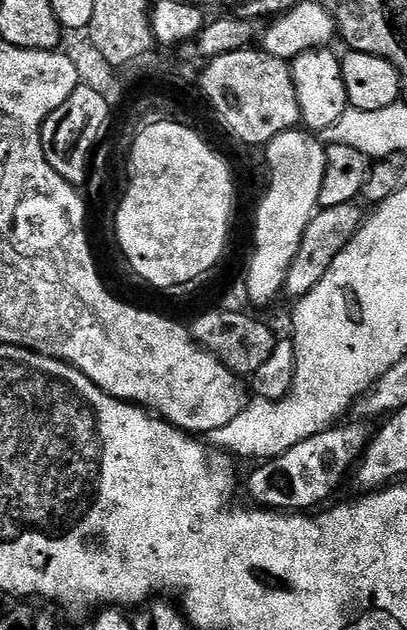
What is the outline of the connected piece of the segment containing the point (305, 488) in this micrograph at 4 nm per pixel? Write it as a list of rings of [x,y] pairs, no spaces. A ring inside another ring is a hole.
[[[361,419],[354,420],[354,422],[354,425],[338,423],[319,435],[311,435],[311,439],[303,439],[303,443],[295,443],[291,451],[283,451],[283,455],[272,457],[271,460],[258,464],[257,470],[246,481],[244,478],[243,493],[245,489],[246,495],[253,500],[250,502],[254,506],[278,511],[313,511],[324,506],[326,504],[324,501],[340,487],[341,480],[348,473],[350,476],[351,470],[360,462],[371,440],[371,429],[365,426],[368,424]]]

